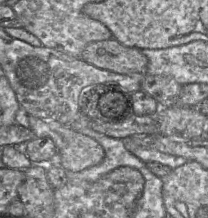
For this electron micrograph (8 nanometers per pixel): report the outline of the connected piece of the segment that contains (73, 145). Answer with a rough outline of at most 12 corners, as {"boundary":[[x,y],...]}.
{"boundary":[[24,115],[36,138],[50,138],[64,170],[100,164],[93,138],[55,120]]}

